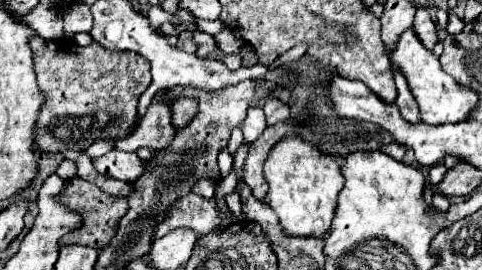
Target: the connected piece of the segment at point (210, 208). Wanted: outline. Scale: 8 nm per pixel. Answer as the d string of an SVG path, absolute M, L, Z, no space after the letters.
M187 195L183 199L179 199L179 203L175 203L175 207L171 209L169 219L165 219L157 231L155 231L155 239L167 235L169 231L175 231L179 227L183 229L191 229L197 235L207 235L213 227L223 224L221 216L215 205L213 198L207 199L199 197L199 195Z

